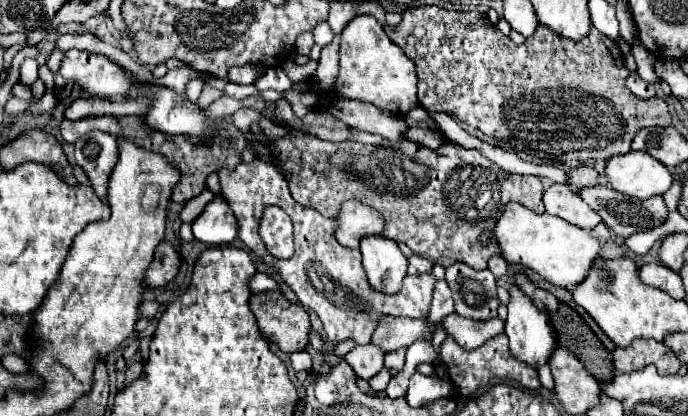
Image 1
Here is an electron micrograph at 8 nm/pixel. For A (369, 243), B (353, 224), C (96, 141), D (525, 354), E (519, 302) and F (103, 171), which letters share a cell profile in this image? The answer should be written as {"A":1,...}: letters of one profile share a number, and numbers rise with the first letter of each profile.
{"A":1,"B":2,"C":3,"D":4,"E":4,"F":3}

